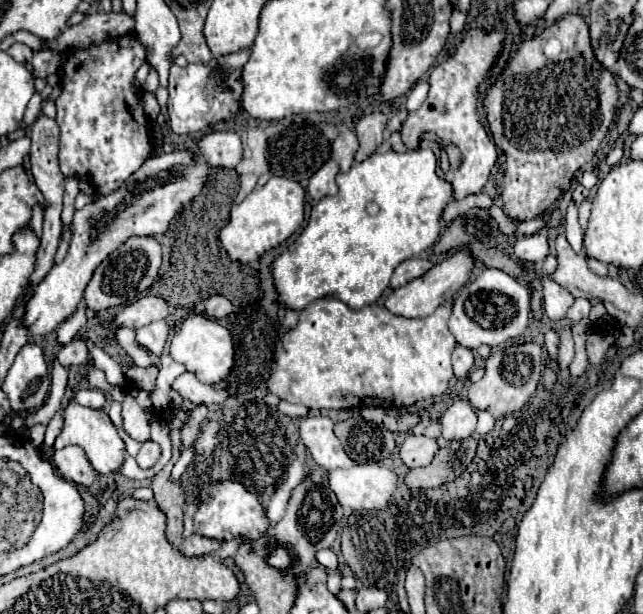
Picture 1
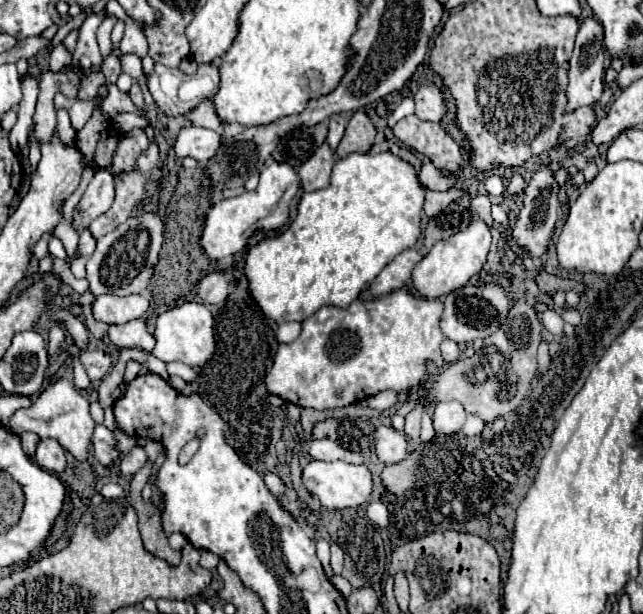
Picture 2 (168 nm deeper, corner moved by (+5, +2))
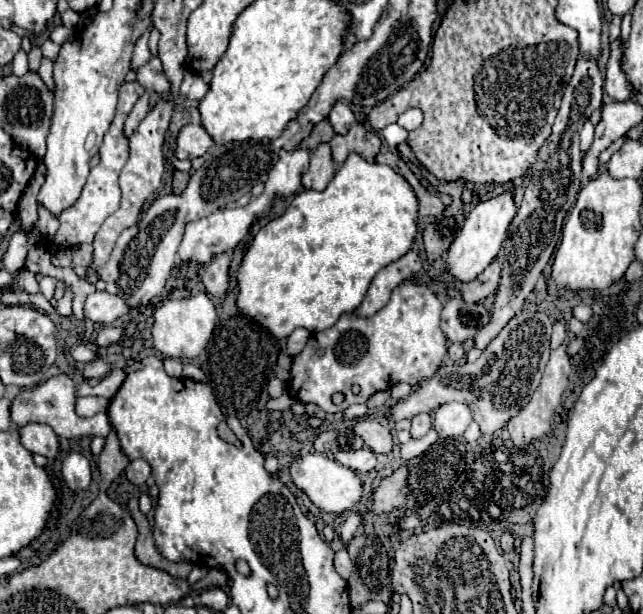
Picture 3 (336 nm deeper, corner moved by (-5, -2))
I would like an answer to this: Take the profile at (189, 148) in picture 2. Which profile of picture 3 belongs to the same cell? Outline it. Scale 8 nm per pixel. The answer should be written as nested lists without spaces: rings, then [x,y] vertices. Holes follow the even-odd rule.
[[[188,123],[180,129],[176,137],[176,157],[178,159],[202,157],[212,145],[214,145],[212,137],[204,131],[200,123]]]

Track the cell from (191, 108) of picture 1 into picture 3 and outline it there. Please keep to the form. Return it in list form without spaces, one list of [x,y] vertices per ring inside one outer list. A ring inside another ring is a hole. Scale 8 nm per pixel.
[[[150,57],[150,61],[146,65],[136,69],[136,81],[146,89],[156,91],[158,95],[162,95],[170,89],[170,83],[166,81],[166,77],[162,73],[162,63],[158,57]]]

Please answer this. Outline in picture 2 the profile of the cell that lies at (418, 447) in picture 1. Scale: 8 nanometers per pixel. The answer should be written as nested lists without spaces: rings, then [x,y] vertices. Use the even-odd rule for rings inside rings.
[[[384,425],[378,427],[374,441],[376,441],[378,459],[384,461],[386,465],[398,463],[406,459],[406,455],[410,455],[408,437],[402,431],[396,431],[392,427],[384,427]]]

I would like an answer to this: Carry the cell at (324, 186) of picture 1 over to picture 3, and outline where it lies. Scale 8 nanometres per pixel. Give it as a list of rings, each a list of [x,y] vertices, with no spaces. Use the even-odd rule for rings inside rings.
[[[322,143],[314,153],[312,153],[312,161],[310,161],[310,169],[306,171],[302,185],[304,189],[314,189],[314,191],[322,191],[330,179],[334,177],[334,161],[332,161],[332,153],[330,153],[330,145]]]

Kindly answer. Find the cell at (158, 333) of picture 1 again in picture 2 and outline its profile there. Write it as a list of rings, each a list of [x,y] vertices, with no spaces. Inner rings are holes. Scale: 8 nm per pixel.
[[[134,319],[124,325],[110,325],[108,337],[120,349],[124,349],[124,347],[138,349],[140,347],[146,353],[150,353],[154,349],[154,335],[148,331],[146,319]]]

